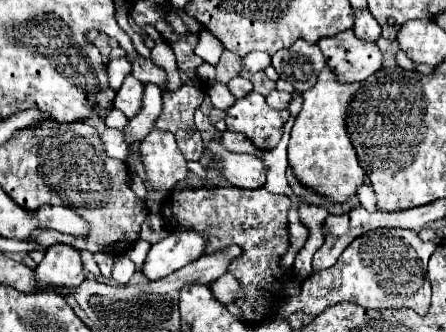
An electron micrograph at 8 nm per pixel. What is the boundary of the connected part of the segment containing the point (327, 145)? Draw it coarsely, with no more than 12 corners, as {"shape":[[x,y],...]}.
{"shape":[[328,66],[302,94],[288,166],[312,192],[346,202],[364,184],[346,132],[360,84]]}

